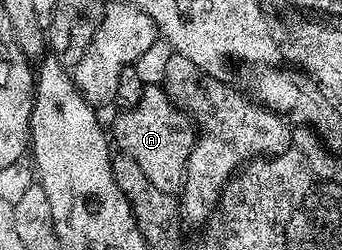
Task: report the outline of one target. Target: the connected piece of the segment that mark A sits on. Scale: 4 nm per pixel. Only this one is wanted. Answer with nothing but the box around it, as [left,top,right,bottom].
[110,85,198,193]

